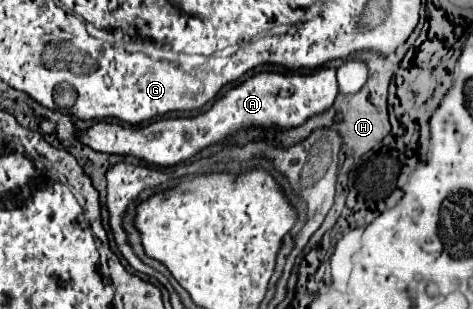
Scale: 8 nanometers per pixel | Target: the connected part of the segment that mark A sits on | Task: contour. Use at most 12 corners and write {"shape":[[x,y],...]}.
{"shape":[[335,68],[257,72],[191,118],[97,122],[85,146],[173,166],[247,126],[329,110]]}

